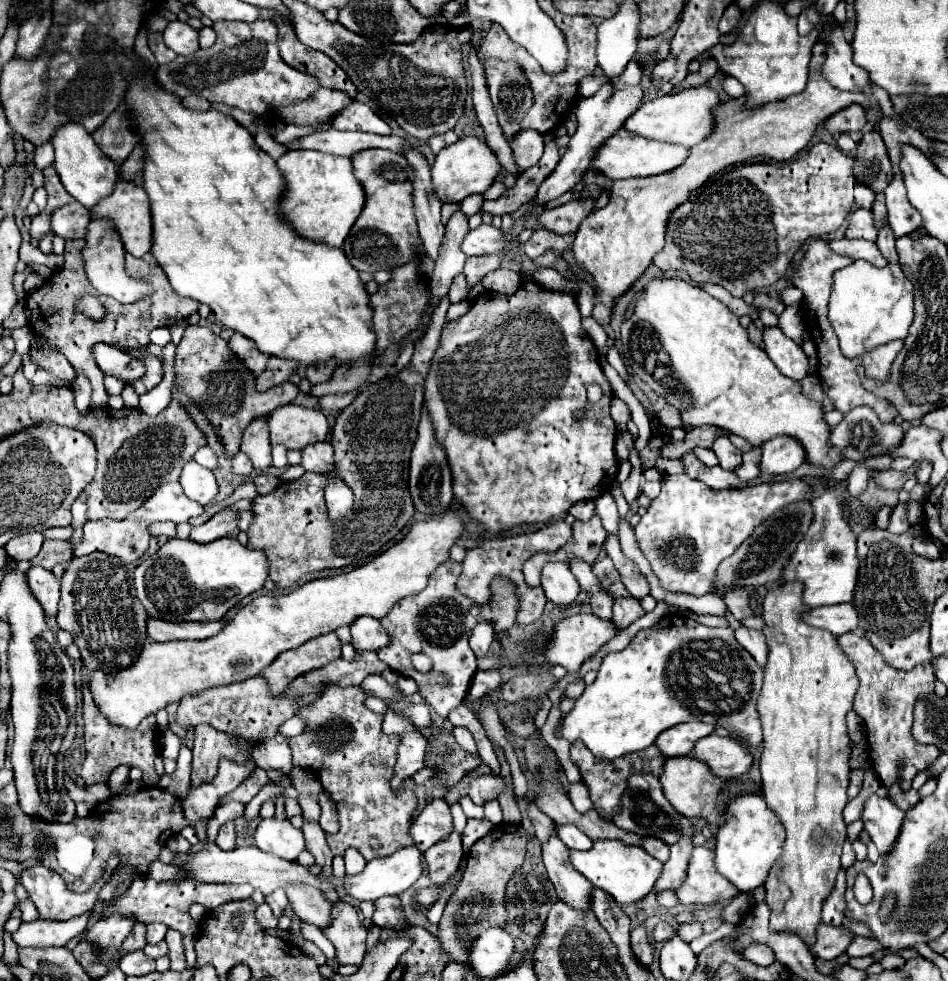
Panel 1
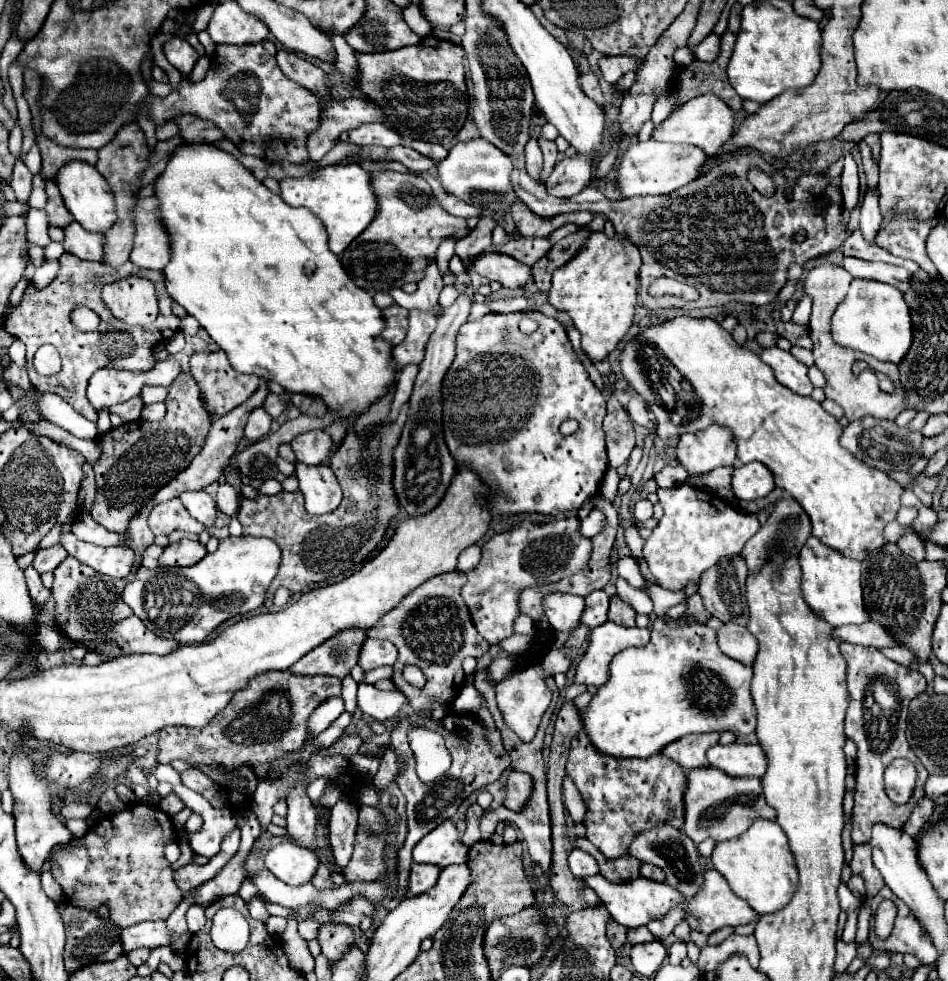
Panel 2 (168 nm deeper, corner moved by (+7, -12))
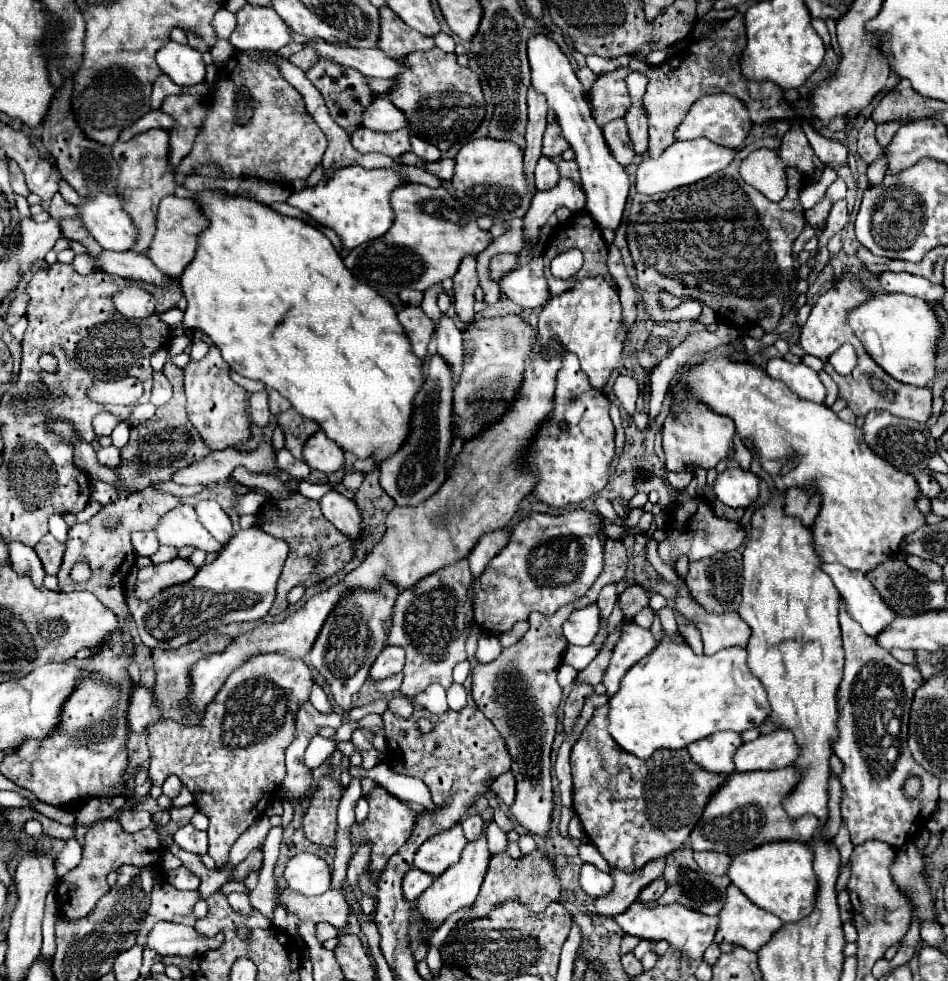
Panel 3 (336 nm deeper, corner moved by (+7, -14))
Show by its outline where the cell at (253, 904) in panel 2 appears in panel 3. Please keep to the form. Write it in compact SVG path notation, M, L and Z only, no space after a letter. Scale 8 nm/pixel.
M232 892L232 894L228 894L228 902L230 902L230 906L232 906L238 914L242 914L242 916L250 916L252 906L250 906L250 902L248 902L248 894Z

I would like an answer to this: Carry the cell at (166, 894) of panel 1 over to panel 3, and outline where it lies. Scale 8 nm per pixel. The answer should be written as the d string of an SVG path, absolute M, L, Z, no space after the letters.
M252 850L246 860L242 860L234 870L232 870L232 880L244 880L250 872L260 872L262 868L262 852Z

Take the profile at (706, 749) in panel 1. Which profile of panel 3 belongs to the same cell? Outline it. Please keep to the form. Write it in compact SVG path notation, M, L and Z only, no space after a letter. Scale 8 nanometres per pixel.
M778 728L770 734L756 738L754 742L746 742L734 754L738 772L752 770L778 770L792 766L800 756L800 746L794 734L786 728Z

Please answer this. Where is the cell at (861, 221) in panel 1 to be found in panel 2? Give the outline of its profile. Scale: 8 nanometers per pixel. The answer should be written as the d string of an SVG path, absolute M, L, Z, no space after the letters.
M854 230L848 234L846 242L842 244L842 254L844 256L858 256L862 260L874 260L874 262L886 262L886 264L894 264L894 266L902 266L906 268L908 272L916 272L918 270L918 264L912 262L912 260L904 260L904 258L896 258L892 256L890 252L886 252L884 248L880 246L874 246L874 244L868 244L864 238L862 238L862 232L860 230Z

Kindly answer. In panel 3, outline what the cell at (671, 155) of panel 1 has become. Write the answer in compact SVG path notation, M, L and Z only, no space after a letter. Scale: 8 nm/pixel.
M698 138L690 142L674 142L660 158L648 158L638 166L636 174L636 190L640 194L654 194L654 192L668 192L686 184L694 184L698 180L724 170L736 156L736 150L710 142L708 138Z

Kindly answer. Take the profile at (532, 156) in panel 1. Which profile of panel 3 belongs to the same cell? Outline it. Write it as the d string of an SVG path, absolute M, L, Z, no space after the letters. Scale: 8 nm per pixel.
M542 156L542 158L538 160L534 176L536 176L536 188L538 188L538 190L550 190L550 188L554 188L554 186L558 184L558 180L560 180L560 172L558 172L556 162L550 160L550 158L546 158L546 156Z

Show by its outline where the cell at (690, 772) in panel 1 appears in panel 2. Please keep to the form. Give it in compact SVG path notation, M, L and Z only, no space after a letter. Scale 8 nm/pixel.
M692 768L684 786L684 832L700 844L706 838L724 842L740 836L756 818L774 820L774 810L766 804L758 778L730 778L714 768Z

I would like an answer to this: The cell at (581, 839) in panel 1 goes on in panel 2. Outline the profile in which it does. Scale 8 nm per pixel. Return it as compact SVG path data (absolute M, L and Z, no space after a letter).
M574 848L574 850L568 854L568 864L570 864L572 874L578 876L578 878L590 876L590 874L598 874L596 860L594 860L590 854L586 854L586 852L578 850L578 848Z

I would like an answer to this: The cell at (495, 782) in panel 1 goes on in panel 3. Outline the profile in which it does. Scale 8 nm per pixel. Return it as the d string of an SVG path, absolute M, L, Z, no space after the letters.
M478 814L476 816L470 816L470 818L466 818L466 820L460 822L460 826L464 828L464 836L466 836L468 842L472 842L472 840L476 840L480 836L482 824L484 824L484 818L478 816Z

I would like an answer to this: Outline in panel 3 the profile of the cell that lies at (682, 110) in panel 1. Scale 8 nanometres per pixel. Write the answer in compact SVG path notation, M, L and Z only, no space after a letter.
M712 94L712 96L704 96L700 98L692 108L690 114L686 114L682 126L678 126L676 130L676 138L678 140L694 140L700 136L706 136L708 140L722 144L722 146L730 146L730 148L740 148L748 136L752 128L752 120L748 114L746 104L732 96L732 94Z

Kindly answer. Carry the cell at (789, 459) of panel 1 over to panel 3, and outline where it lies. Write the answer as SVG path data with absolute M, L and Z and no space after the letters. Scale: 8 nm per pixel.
M726 468L714 480L714 494L730 508L748 508L758 498L758 476L742 468Z

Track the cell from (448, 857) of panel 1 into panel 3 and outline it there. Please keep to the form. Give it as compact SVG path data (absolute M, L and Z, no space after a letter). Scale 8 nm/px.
M410 868L402 878L402 894L404 894L406 902L410 902L410 904L416 902L420 898L420 894L432 886L432 882L434 880L430 878L430 874L426 874L418 868Z

